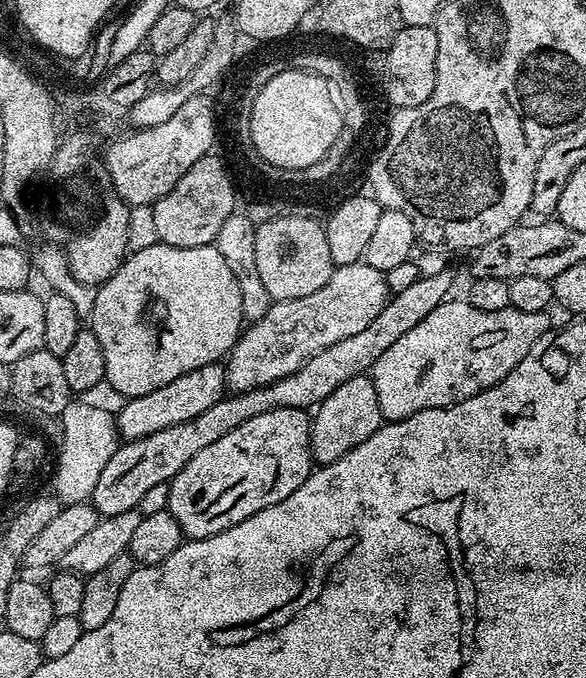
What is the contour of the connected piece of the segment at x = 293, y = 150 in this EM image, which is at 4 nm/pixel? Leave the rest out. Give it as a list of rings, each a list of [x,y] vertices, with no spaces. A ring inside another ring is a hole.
[[[287,70],[270,78],[254,98],[250,114],[250,136],[258,154],[276,167],[296,171],[313,166],[338,136],[341,116],[331,101],[329,82],[313,72]]]

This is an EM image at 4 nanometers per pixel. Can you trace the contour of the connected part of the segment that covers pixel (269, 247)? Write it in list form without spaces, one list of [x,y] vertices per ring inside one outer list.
[[[312,216],[274,217],[264,224],[256,225],[254,255],[258,261],[258,278],[262,278],[262,286],[266,286],[266,294],[270,294],[273,301],[306,298],[306,294],[314,294],[314,290],[322,290],[322,286],[330,282],[334,267],[330,258],[330,245],[326,243],[324,224]]]

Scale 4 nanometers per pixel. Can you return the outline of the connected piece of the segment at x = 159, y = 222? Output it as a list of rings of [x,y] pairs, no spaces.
[[[209,154],[198,158],[182,178],[178,178],[178,186],[170,190],[162,199],[151,205],[152,228],[156,231],[155,239],[162,244],[169,244],[175,248],[206,248],[215,241],[218,230],[222,230],[222,222],[230,218],[238,208],[238,189],[232,183],[232,173],[225,166],[219,155]]]

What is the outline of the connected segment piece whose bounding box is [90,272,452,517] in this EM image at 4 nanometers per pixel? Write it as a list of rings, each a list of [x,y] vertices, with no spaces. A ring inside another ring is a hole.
[[[436,272],[433,276],[421,275],[418,282],[395,293],[384,305],[378,318],[366,326],[366,330],[351,338],[342,338],[342,342],[334,342],[334,346],[326,346],[326,350],[314,354],[314,358],[294,370],[294,374],[252,392],[225,395],[223,400],[214,402],[210,410],[198,414],[198,418],[190,418],[190,422],[178,422],[174,426],[166,426],[166,430],[158,430],[158,434],[146,434],[146,438],[121,443],[114,458],[106,462],[102,475],[98,477],[90,497],[92,507],[101,517],[126,514],[126,510],[131,508],[139,509],[140,499],[151,488],[168,484],[178,474],[178,470],[182,470],[182,466],[186,466],[186,462],[198,454],[198,450],[218,442],[218,438],[234,430],[234,426],[242,426],[242,422],[250,422],[250,418],[275,408],[315,409],[326,397],[334,394],[342,382],[350,382],[350,378],[371,373],[374,362],[382,358],[382,353],[388,347],[394,346],[402,334],[414,330],[414,326],[418,326],[418,322],[422,322],[430,310],[449,299],[448,287],[451,284],[451,278],[444,272]]]

